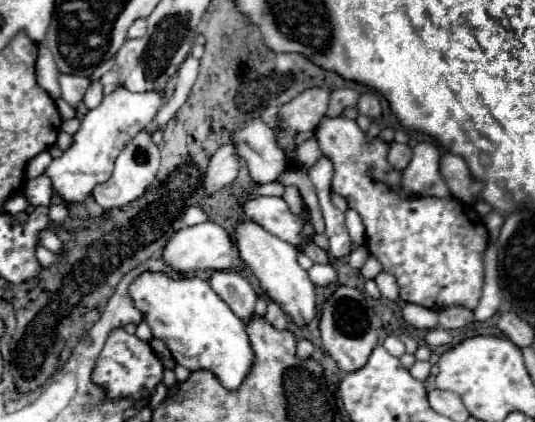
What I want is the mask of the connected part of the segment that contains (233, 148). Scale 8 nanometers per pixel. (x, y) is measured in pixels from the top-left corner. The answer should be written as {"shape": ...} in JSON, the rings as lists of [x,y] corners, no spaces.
{"shape":[[[227,142],[223,144],[211,158],[207,178],[205,178],[205,194],[213,194],[215,190],[233,182],[239,174],[241,158],[237,156],[237,144]]]}

